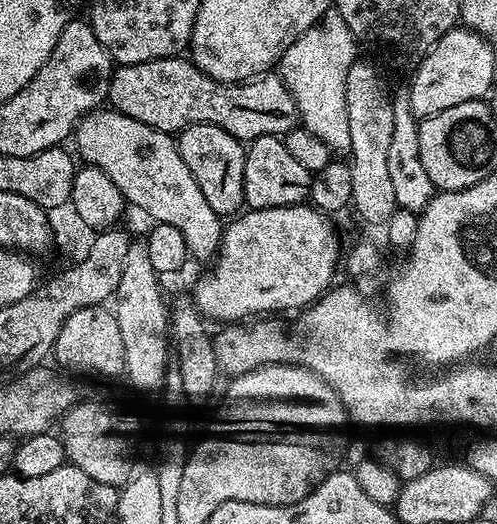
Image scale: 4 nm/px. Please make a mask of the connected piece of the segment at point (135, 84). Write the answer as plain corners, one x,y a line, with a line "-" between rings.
183,56
158,58
145,64
116,65
111,72
107,102
125,116
141,120
141,124
164,130
166,134
174,135
193,124
217,124
225,128
229,136
239,139
244,144
250,144
253,139
270,134
285,135
296,129
301,122
298,104
278,73
268,72
258,78
252,78
250,82
218,82
198,70
194,62

